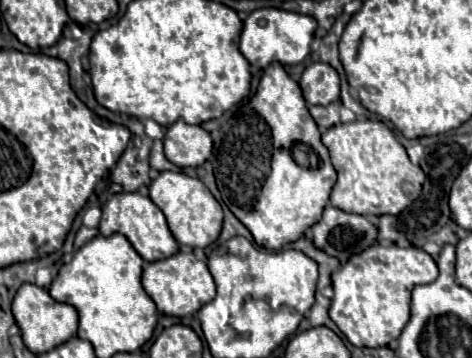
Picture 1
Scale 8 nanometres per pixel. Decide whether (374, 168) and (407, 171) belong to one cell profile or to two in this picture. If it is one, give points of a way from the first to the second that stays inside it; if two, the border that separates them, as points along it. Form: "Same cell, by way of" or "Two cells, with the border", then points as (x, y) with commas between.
Same cell, by way of (391, 167)

